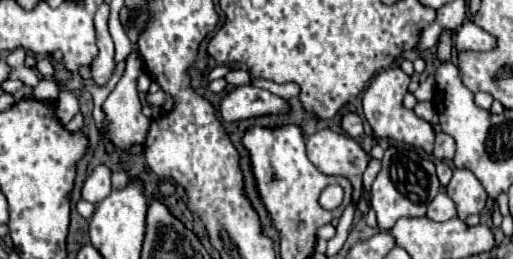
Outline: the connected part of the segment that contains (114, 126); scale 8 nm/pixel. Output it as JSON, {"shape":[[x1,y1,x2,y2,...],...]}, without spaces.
{"shape":[[133,49,129,53,129,57,125,59,125,71,119,79,119,83,115,85,115,89,109,93,109,97,105,99,103,103,103,111,105,111,105,119,107,119,107,127,109,127,109,137,111,141,121,149,125,151,127,147,135,145,135,143,143,143,145,141,145,135,149,131,149,119,141,113,141,101,139,101,139,93,137,93,137,79,139,75,145,73,145,65,143,65,143,59,139,55,137,49]]}

